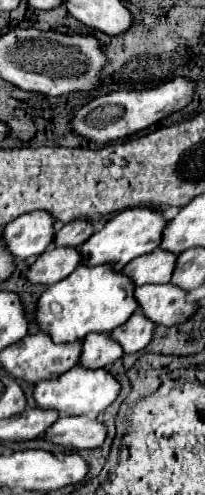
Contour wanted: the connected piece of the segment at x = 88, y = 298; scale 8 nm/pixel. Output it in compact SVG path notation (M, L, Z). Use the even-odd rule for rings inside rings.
M79 266L71 276L49 286L39 296L33 310L33 322L39 326L39 332L51 336L55 344L77 342L91 332L111 332L125 324L137 310L137 304L133 304L133 288L135 284L129 284L121 272L113 272L105 266Z

